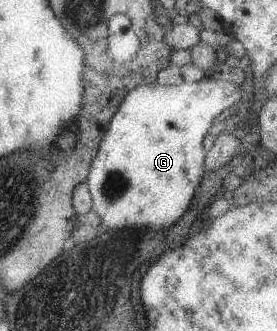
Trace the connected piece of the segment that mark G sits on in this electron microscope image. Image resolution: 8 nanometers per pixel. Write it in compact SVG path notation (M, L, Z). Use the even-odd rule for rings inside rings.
M204 77L195 83L161 85L156 82L132 89L121 102L109 122L99 149L89 168L86 182L93 203L92 208L102 222L102 228L123 230L124 226L149 226L164 230L176 224L195 197L196 189L206 173L206 149L202 140L219 112L238 103L244 96L243 84Z

